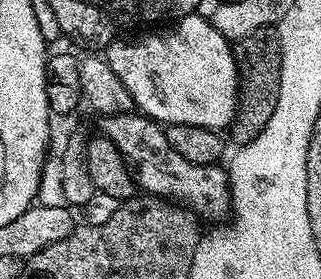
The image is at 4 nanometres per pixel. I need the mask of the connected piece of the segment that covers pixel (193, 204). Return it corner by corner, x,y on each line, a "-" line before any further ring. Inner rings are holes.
131,111
109,116
104,121
103,136
110,138
114,147
124,157
135,184
140,185
149,197
158,197
169,203
179,203
191,211
197,218
208,223
220,223
229,216
232,207
232,192
228,186
228,170
219,164
199,165
190,163
190,159
182,159
174,147
170,147
170,139
166,139
164,129
151,117

